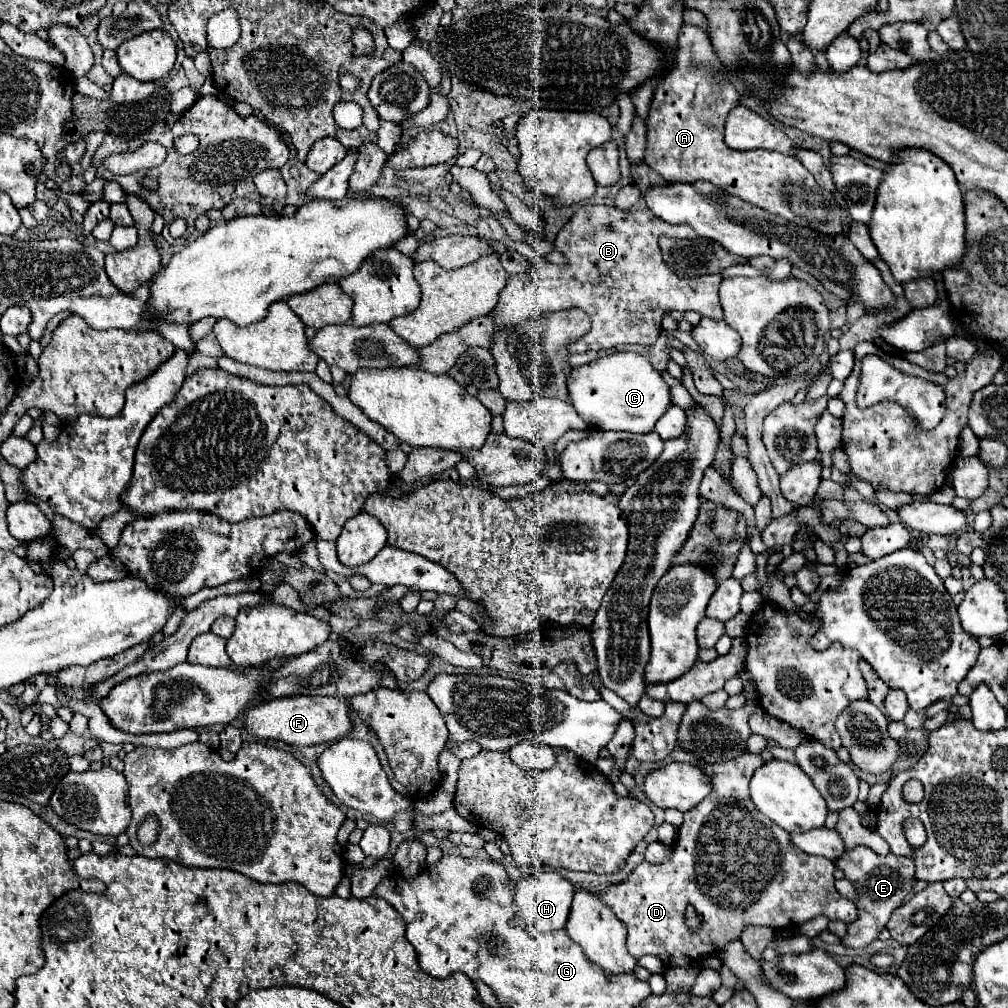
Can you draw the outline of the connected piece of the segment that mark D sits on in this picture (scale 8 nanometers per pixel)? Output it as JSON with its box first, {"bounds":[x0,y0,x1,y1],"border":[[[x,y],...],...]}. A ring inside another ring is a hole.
{"bounds":[596,754,858,966],"border":[[[740,754],[734,760],[712,766],[702,762],[700,768],[710,778],[712,792],[698,806],[684,814],[684,824],[678,828],[668,862],[650,864],[644,860],[624,882],[606,884],[600,892],[596,892],[598,898],[616,914],[616,918],[626,924],[626,946],[634,958],[654,954],[666,966],[686,966],[700,956],[718,952],[728,942],[738,940],[744,926],[768,926],[772,930],[782,930],[798,928],[816,916],[826,916],[828,920],[840,920],[846,924],[858,918],[856,904],[834,888],[834,862],[798,850],[790,842],[788,834],[772,820],[764,818],[764,814],[760,814],[752,804],[748,796],[748,782],[760,764],[764,764],[760,754]],[[688,904],[692,904],[702,916],[704,926],[696,934],[688,932],[684,924],[684,912]]]}

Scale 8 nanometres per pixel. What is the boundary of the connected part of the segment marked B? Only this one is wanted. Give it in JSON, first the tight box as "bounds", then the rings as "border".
{"bounds":[420,204,724,374],"border":[[[592,204],[578,208],[576,214],[570,218],[570,222],[558,232],[558,250],[566,256],[566,262],[556,266],[550,264],[548,260],[534,260],[534,262],[530,260],[532,270],[508,278],[506,290],[500,292],[500,300],[490,314],[472,318],[472,322],[468,322],[460,330],[448,332],[440,336],[434,344],[420,348],[422,354],[420,368],[434,374],[446,374],[454,366],[458,356],[464,354],[464,350],[472,346],[490,348],[490,342],[494,342],[494,336],[502,328],[516,328],[538,314],[552,314],[570,308],[584,310],[592,320],[592,328],[588,330],[588,334],[582,336],[582,340],[568,344],[568,352],[572,354],[600,352],[608,348],[618,348],[620,344],[654,344],[660,335],[660,322],[666,310],[678,310],[678,312],[692,310],[698,312],[700,316],[722,320],[724,314],[720,310],[720,298],[718,298],[718,286],[722,282],[720,274],[702,276],[702,278],[678,278],[662,260],[662,250],[658,244],[660,236],[680,238],[682,236],[680,230],[692,230],[692,228],[686,224],[672,226],[662,218],[654,218],[650,210],[618,210],[612,206],[592,206]]]}

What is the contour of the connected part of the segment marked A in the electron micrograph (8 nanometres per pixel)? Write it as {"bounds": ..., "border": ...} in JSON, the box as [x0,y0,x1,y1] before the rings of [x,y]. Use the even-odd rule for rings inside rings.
{"bounds":[646,26,844,236],"border":[[[696,26],[680,28],[676,66],[666,76],[668,78],[664,78],[654,90],[650,114],[646,120],[646,164],[652,170],[656,170],[670,184],[706,180],[726,194],[738,196],[794,224],[830,236],[844,234],[844,208],[834,200],[832,194],[828,194],[826,202],[826,196],[820,192],[814,176],[804,170],[800,160],[762,148],[752,152],[738,152],[726,146],[724,124],[730,110],[740,102],[740,94],[726,76],[724,64],[714,52],[706,32]]]}

